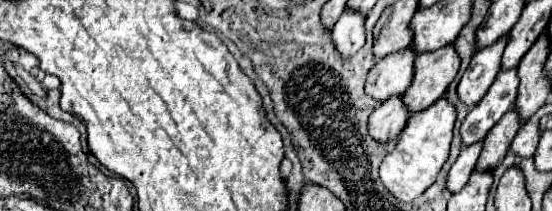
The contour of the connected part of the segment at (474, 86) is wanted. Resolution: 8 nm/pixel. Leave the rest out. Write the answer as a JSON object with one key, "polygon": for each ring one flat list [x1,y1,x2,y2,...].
{"polygon":[[503,37,495,45,475,51,467,71,463,73,463,77,457,85,457,93,459,93,461,103,465,103,469,109,475,107,483,99,483,95,495,81,495,77,501,69,501,55,505,49,505,41,507,39]]}

